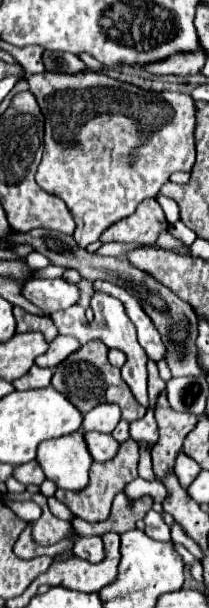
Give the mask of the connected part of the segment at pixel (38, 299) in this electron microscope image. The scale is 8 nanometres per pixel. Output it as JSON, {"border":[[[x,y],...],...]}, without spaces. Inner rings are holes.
{"border":[[[30,279],[24,285],[24,297],[46,313],[68,309],[80,301],[80,289],[74,283],[58,279]]]}

